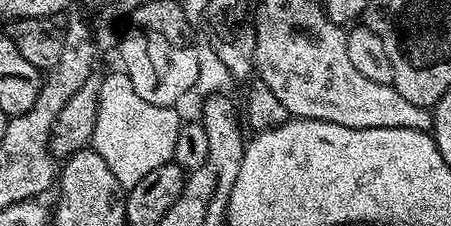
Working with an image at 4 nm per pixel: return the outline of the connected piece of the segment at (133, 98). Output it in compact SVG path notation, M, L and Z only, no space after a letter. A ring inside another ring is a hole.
M123 71L103 78L91 146L126 191L140 183L154 168L172 161L175 140L182 124L177 111L173 106L146 102Z

